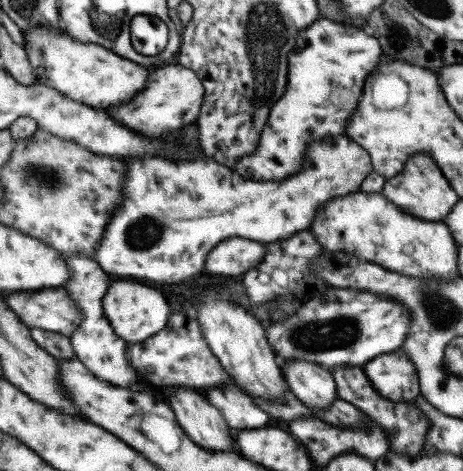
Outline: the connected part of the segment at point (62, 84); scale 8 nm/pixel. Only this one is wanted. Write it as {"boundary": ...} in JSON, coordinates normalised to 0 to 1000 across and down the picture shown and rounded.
{"boundary":[[[76,57],[67,70],[54,70],[54,96],[65,119],[63,130],[67,130],[67,142],[76,151],[76,163],[80,163],[84,178],[114,185],[114,189],[132,193],[140,206],[171,214],[171,219],[184,219],[184,223],[210,234],[257,227],[266,219],[279,219],[305,193],[317,189],[317,176],[322,176],[322,146],[317,142],[309,142],[292,130],[279,130],[261,117],[248,117],[244,108],[235,108],[227,100],[173,91],[147,70],[149,66],[143,64],[123,66],[123,62],[97,62],[97,57]]]}

